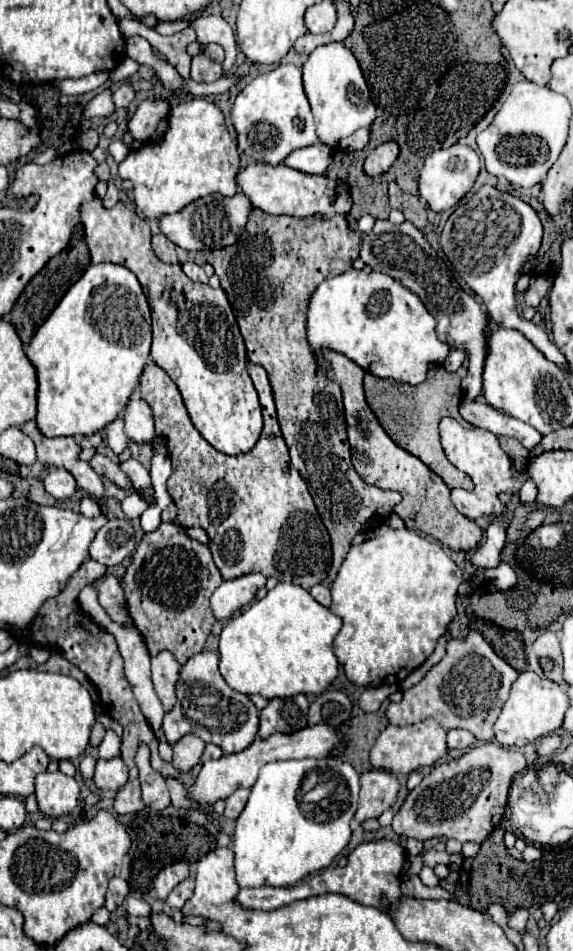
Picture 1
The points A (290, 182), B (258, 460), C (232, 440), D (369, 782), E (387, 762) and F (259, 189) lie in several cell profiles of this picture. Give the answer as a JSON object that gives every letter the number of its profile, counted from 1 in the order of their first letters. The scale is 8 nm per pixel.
{"A":1,"B":2,"C":3,"D":4,"E":5,"F":1}

